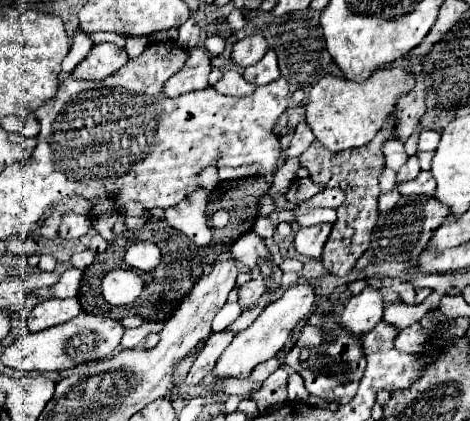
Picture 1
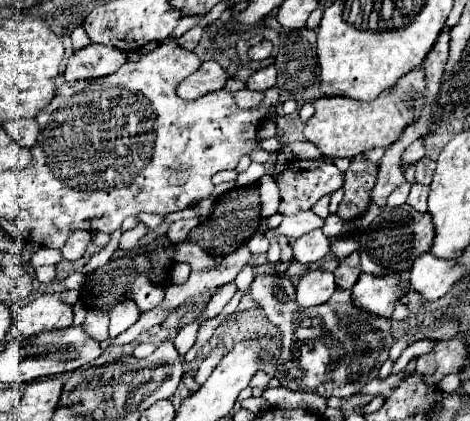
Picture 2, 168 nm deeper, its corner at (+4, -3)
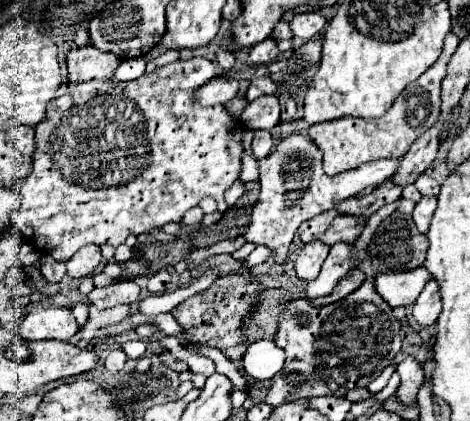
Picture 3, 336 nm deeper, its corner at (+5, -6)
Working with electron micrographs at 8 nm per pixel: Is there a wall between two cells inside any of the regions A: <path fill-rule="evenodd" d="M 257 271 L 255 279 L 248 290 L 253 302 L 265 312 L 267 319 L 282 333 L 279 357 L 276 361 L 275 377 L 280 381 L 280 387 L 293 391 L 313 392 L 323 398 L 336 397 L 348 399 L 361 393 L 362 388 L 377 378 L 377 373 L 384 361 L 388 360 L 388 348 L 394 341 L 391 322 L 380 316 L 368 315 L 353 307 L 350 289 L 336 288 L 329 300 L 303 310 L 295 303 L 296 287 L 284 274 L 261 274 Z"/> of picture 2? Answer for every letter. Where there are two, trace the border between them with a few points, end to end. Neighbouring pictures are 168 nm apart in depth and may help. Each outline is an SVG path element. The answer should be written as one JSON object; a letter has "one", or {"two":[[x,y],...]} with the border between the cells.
{"A":"one"}

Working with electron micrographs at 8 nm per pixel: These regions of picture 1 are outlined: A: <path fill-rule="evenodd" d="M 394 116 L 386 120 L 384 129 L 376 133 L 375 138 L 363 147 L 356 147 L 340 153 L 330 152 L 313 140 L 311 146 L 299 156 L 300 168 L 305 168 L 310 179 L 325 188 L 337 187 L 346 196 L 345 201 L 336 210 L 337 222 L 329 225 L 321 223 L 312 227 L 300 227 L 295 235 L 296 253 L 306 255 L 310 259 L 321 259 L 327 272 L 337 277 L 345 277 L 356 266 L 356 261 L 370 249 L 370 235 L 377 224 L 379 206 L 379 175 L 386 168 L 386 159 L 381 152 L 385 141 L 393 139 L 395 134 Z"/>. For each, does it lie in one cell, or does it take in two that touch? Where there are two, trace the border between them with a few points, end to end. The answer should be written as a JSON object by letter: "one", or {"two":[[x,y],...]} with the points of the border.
{"A":{"two":[[332,225],[323,246],[321,257]]}}

